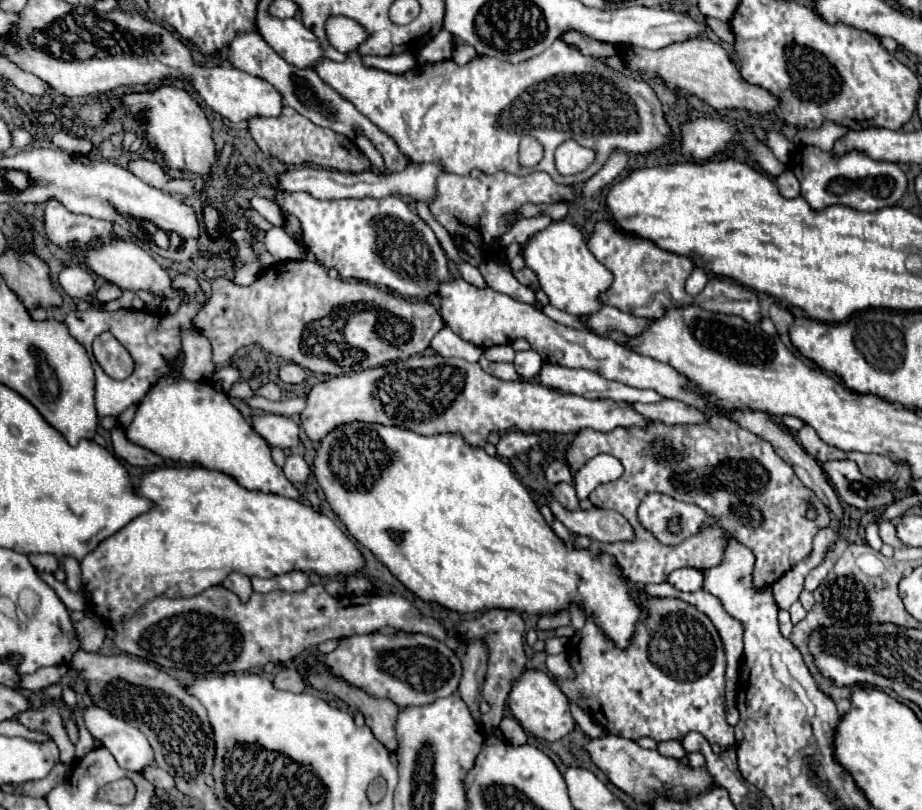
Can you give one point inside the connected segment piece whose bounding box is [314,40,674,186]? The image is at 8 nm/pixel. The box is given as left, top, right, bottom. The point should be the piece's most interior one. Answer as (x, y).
(461, 117)

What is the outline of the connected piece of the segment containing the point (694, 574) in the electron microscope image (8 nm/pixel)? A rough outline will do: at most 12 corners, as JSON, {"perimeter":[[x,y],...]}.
{"perimeter":[[678,568],[668,582],[684,592],[702,588],[702,572]]}

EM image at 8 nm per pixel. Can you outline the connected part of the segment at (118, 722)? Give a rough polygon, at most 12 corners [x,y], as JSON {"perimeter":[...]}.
{"perimeter":[[96,704],[82,708],[92,738],[122,768],[140,772],[154,752],[146,736]]}

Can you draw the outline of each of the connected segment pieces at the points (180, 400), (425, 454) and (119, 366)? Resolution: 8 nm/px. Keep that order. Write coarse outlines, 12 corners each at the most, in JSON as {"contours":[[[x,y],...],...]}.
{"contours":[[[160,376],[126,436],[162,458],[298,498],[208,380]],[[326,434],[330,508],[458,614],[578,606],[620,650],[646,594],[568,548],[462,436]],[[110,332],[94,340],[92,352],[114,380],[134,372],[130,352]]]}

